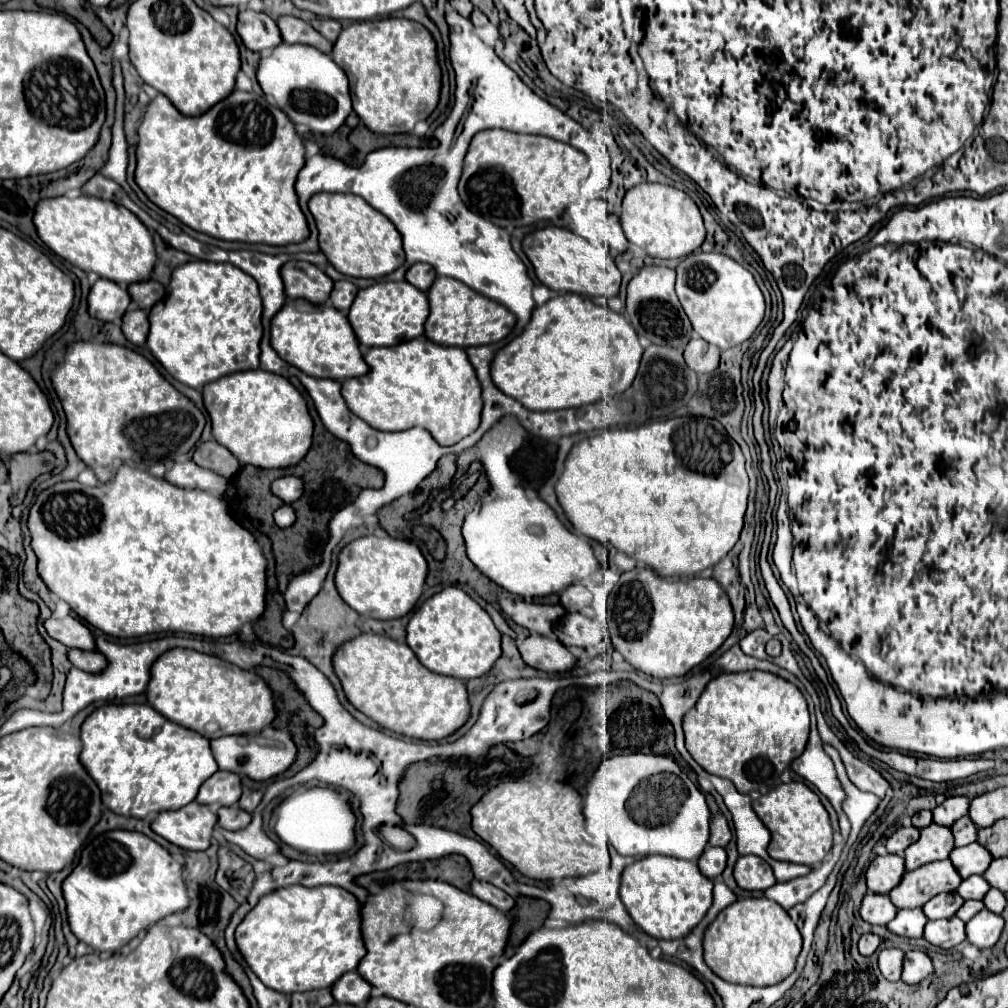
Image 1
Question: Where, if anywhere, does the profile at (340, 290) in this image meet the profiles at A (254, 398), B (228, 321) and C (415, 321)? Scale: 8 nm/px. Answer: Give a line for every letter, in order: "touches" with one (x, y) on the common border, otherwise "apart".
A: apart
B: apart
C: touches (353, 301)

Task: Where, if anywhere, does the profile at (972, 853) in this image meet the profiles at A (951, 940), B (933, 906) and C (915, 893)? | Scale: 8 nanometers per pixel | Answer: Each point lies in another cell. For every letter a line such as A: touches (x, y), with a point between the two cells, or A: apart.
A: apart
B: apart
C: touches (955, 868)

